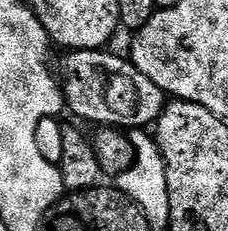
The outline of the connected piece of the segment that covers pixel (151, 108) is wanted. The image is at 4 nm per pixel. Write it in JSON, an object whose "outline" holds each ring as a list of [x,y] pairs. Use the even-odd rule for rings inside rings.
{"outline":[[[67,50],[63,54],[66,56],[62,64],[57,64],[56,71],[62,84],[65,110],[86,123],[102,123],[98,125],[106,129],[153,128],[166,108],[167,88],[158,85],[150,89],[154,91],[142,91],[142,83],[147,82],[146,75],[140,73],[125,54],[117,55],[110,50]]]}

